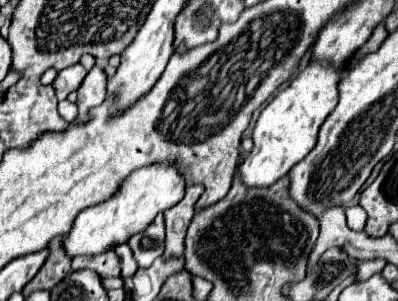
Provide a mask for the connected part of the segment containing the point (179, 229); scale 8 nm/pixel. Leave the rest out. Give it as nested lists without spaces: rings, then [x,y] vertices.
[[[188,186],[186,196],[172,208],[164,212],[165,220],[165,250],[164,260],[180,258],[184,252],[184,236],[186,228],[194,216],[194,204],[198,202],[204,186]]]

